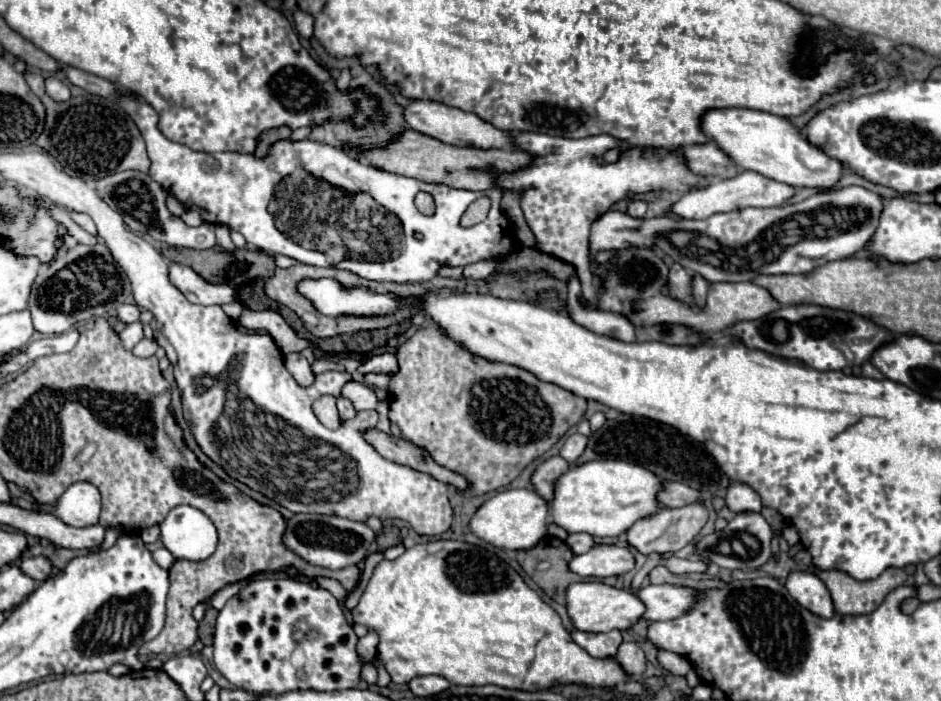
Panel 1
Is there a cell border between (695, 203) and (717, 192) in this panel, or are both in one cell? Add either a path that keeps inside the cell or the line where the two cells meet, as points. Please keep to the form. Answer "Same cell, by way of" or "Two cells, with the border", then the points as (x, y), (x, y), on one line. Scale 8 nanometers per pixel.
Same cell, by way of (706, 199)

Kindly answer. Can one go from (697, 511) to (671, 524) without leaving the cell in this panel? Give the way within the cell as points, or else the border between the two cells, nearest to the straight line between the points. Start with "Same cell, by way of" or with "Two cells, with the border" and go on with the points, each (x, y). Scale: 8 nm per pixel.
Same cell, by way of (677, 514)

